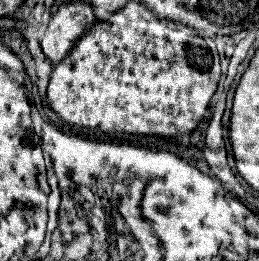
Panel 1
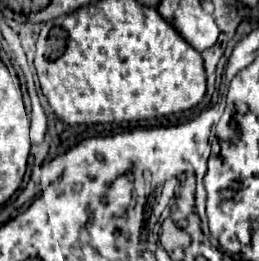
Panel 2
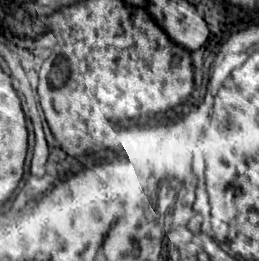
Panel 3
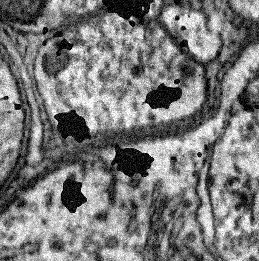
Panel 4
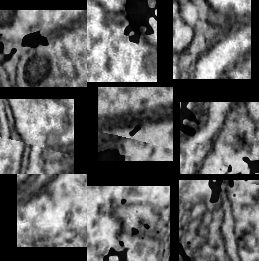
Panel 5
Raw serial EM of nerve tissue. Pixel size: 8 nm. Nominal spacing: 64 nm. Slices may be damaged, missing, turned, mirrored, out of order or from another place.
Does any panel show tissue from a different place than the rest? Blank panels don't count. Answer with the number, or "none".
none

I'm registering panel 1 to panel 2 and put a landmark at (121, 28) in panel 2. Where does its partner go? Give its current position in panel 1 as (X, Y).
(134, 39)

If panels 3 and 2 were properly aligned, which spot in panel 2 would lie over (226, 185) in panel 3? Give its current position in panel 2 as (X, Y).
(225, 190)

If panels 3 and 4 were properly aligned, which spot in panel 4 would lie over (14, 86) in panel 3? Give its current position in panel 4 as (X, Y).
(13, 70)

